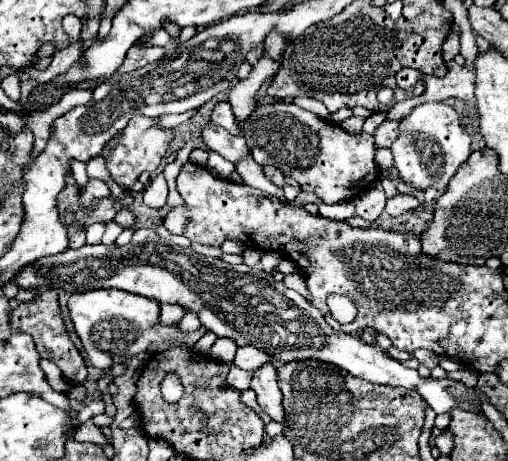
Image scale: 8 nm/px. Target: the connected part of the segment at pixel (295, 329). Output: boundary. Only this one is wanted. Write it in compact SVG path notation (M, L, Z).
M137 229L133 233L131 243L123 245L123 247L99 243L99 245L85 245L75 251L67 249L59 255L43 257L43 259L35 261L33 265L25 267L17 275L17 285L21 289L47 289L47 287L55 289L59 293L61 313L63 313L63 291L81 293L81 291L107 289L107 287L123 289L129 293L137 293L137 295L143 295L143 297L149 297L149 299L155 299L161 303L179 305L187 311L193 311L199 317L199 321L209 331L213 331L217 337L229 337L229 339L237 341L237 345L255 345L255 347L263 349L267 355L271 355L275 361L287 363L293 359L299 359L299 361L301 359L317 359L317 361L337 365L337 367L349 371L351 375L367 379L371 383L401 385L405 389L415 387L415 389L419 389L419 393L431 405L431 409L435 413L449 413L455 405L465 411L475 411L481 407L481 395L475 389L467 389L461 381L425 379L415 369L407 369L399 361L387 357L379 345L367 345L359 337L333 331L327 325L327 321L323 319L323 315L313 305L309 305L297 291L291 291L281 281L275 281L273 275L269 275L261 269L255 269L255 267L247 267L245 263L229 265L229 263L223 263L221 259L199 255L191 247L179 247L179 245L165 243L165 241L161 241L161 237L153 229Z

